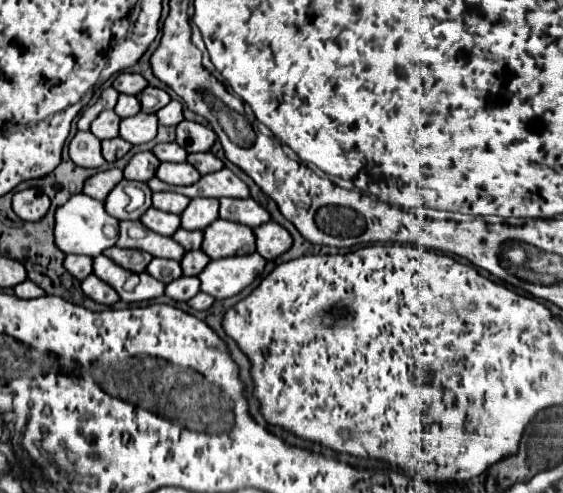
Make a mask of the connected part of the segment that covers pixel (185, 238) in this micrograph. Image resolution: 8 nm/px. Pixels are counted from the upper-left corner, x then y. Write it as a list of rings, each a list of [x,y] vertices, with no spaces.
[[[178,229],[174,235],[172,235],[186,251],[192,251],[192,249],[200,249],[202,245],[202,239],[204,239],[204,233],[202,231],[188,231],[188,229]]]

